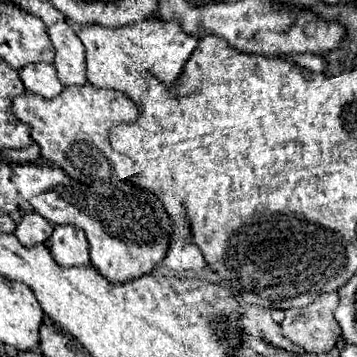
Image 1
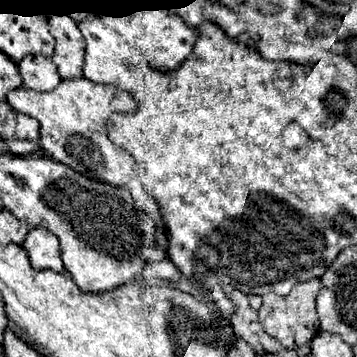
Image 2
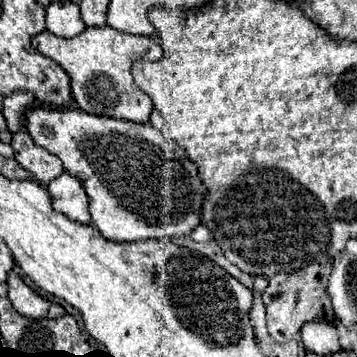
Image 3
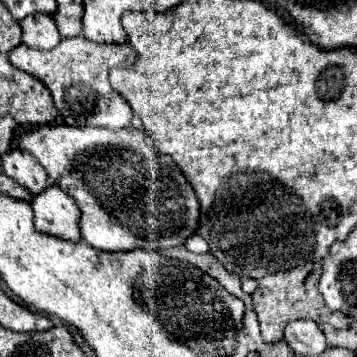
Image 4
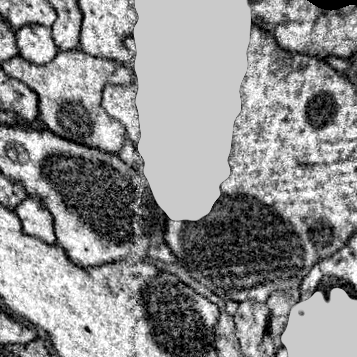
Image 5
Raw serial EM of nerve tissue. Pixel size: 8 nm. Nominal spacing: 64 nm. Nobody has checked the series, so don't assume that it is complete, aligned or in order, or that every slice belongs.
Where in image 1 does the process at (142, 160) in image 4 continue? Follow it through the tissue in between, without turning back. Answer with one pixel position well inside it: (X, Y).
(128, 232)

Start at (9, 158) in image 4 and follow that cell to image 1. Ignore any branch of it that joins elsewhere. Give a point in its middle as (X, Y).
(33, 231)

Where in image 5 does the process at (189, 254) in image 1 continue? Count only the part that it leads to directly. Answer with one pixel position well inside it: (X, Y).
(164, 254)

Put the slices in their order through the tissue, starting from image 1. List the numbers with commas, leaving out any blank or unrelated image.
1, 2, 5, 3, 4

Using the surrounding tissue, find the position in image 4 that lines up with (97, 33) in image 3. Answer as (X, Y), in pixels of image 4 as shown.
(75, 47)

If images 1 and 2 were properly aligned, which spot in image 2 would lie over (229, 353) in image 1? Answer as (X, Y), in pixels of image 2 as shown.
(204, 340)

